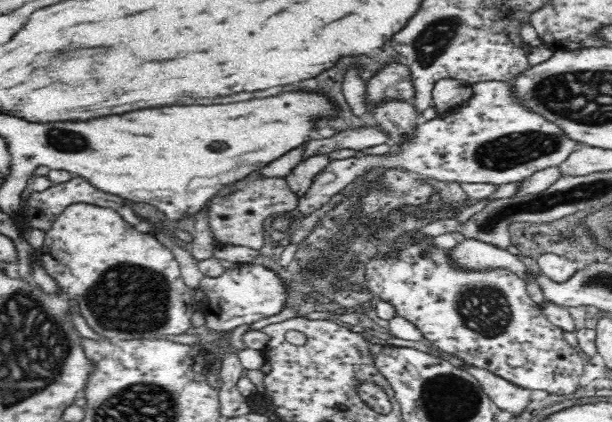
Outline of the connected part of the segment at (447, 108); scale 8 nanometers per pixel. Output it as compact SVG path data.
M442 78L432 91L436 110L444 116L452 110L464 106L473 95L471 84L457 78Z

